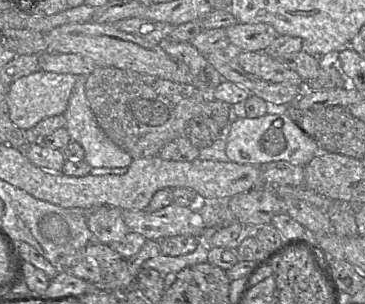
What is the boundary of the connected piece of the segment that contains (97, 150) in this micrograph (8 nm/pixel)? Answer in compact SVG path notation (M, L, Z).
M76 76L77 81L73 88L67 109L63 114L66 120L66 130L72 141L82 146L85 152L85 161L92 168L128 168L132 157L115 145L99 127L85 94L85 85L88 76Z

